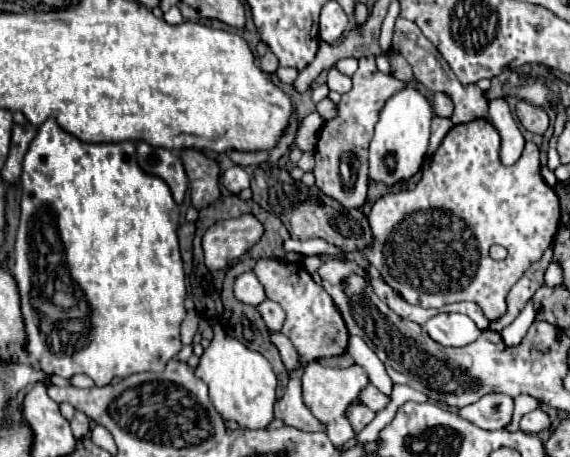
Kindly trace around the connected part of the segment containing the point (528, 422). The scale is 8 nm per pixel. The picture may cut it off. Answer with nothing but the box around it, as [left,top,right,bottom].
[519,409,549,433]

